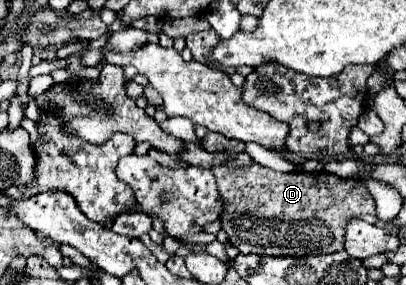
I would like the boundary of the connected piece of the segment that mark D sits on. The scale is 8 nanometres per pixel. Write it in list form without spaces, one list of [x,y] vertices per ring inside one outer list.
[[[225,162],[213,166],[217,188],[225,200],[225,212],[221,212],[221,226],[229,236],[229,242],[241,254],[267,254],[267,256],[309,256],[309,254],[331,254],[343,250],[345,226],[351,218],[363,218],[375,224],[377,210],[375,200],[361,180],[341,180],[327,172],[273,172],[259,164],[245,166],[239,170],[227,170]]]

